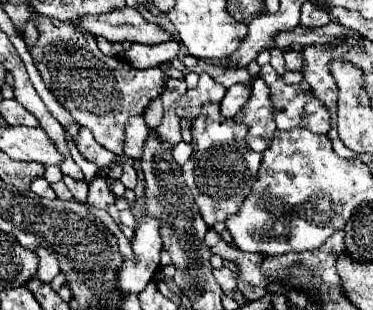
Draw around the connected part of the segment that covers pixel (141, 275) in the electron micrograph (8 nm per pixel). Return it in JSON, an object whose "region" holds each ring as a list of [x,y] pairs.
{"region":[[[145,217],[131,241],[135,259],[125,259],[121,265],[121,291],[123,293],[139,293],[153,279],[159,267],[159,253],[163,247],[159,235],[159,223],[153,217]]]}

